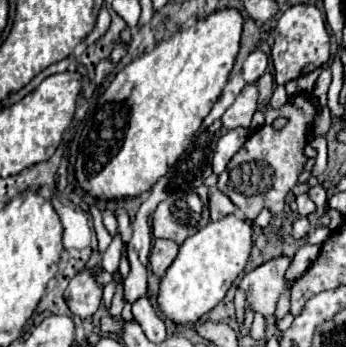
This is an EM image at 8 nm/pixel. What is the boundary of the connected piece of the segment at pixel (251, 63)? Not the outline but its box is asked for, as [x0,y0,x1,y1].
[242,48,268,82]

